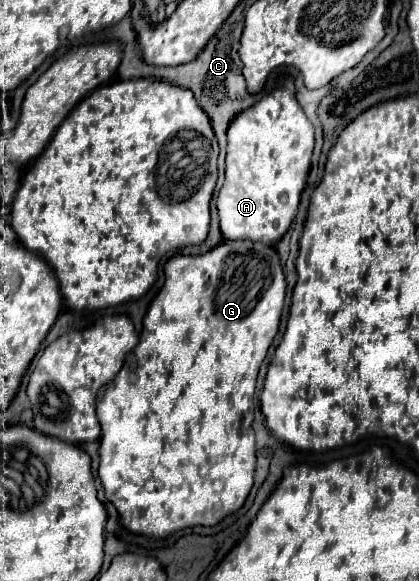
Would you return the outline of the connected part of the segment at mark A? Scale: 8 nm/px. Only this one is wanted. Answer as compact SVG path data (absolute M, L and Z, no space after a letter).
M292 78L236 116L228 128L226 178L216 202L222 236L276 244L296 218L312 150L314 126L296 102Z

